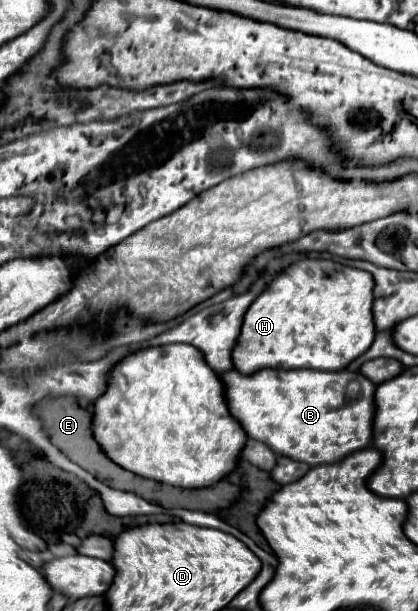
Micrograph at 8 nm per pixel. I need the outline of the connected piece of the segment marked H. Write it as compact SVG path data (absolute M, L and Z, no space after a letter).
M324 257L294 261L268 283L244 313L240 337L232 349L234 367L246 375L264 367L346 369L374 341L372 289L374 279L366 271Z

